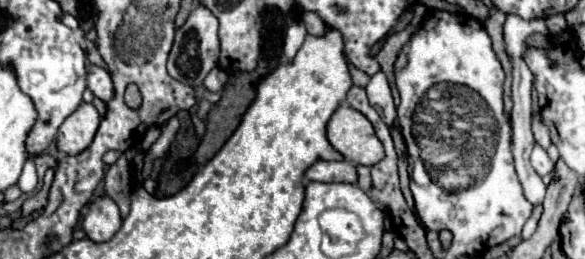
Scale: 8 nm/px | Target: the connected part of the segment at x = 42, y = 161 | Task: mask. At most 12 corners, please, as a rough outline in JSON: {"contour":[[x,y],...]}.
{"contour":[[48,154],[36,158],[38,180],[42,180],[56,160]]}

